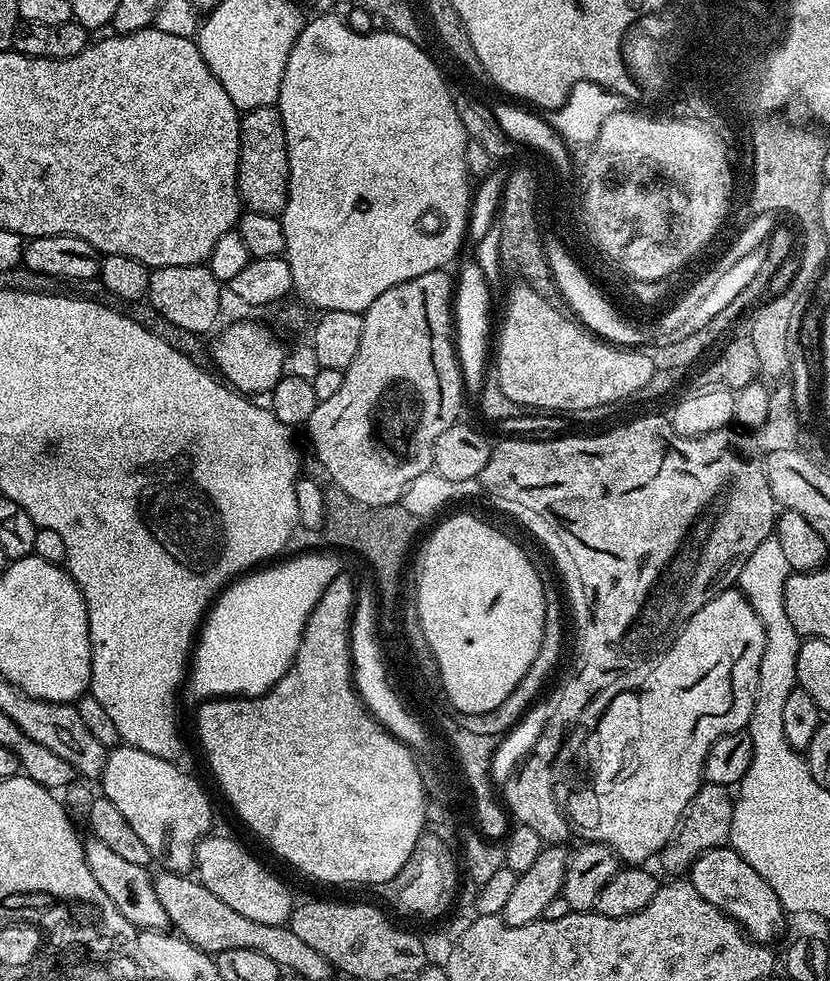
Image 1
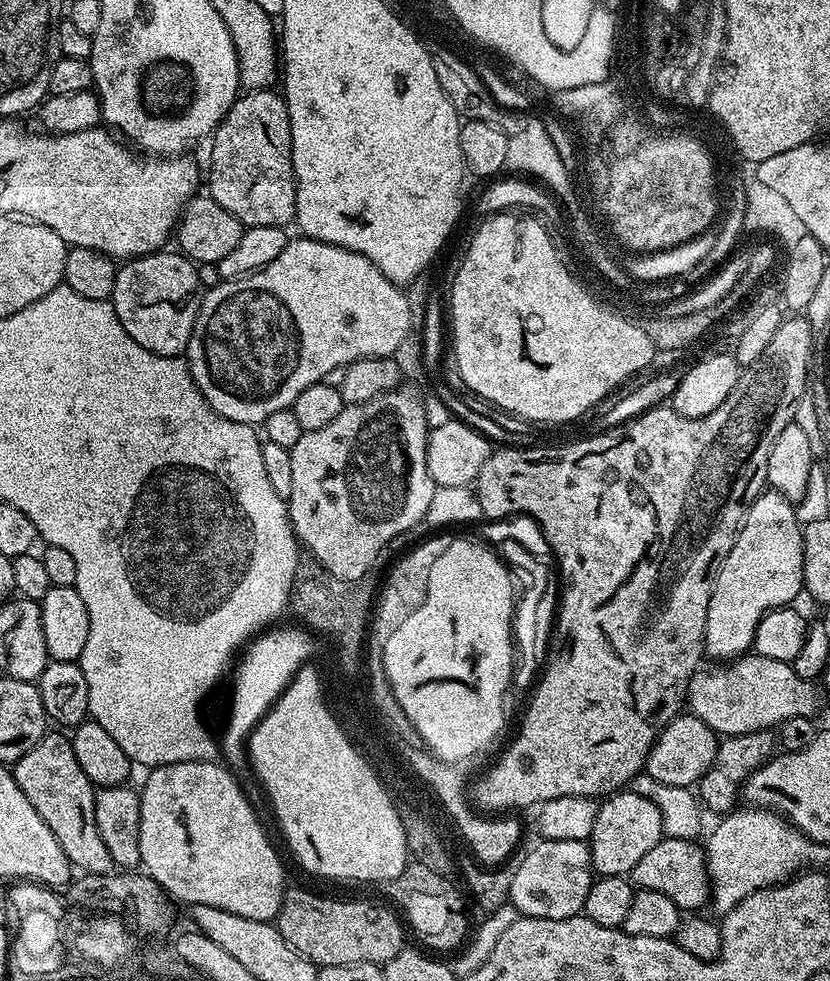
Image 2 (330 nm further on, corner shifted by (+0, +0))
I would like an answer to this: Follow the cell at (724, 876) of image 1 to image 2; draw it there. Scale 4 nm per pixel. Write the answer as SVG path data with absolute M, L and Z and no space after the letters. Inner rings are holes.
M665 835L651 850L646 850L630 873L630 880L637 889L666 894L681 910L700 910L709 903L712 895L712 879L708 877L708 858L696 840L670 838Z

